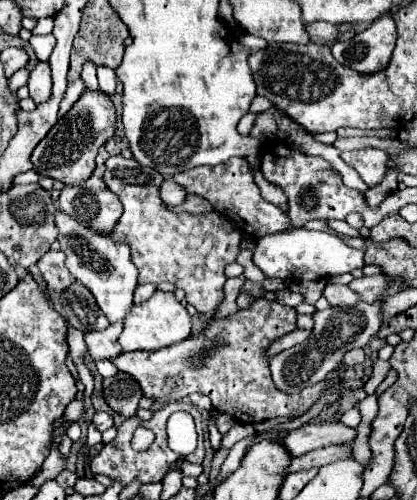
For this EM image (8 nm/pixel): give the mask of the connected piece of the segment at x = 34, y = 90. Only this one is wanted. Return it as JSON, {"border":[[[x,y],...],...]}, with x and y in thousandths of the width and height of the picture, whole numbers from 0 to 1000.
{"border":[[[89,126],[70,150],[70,190],[84,206],[108,206],[122,194],[122,134],[118,126]]]}

